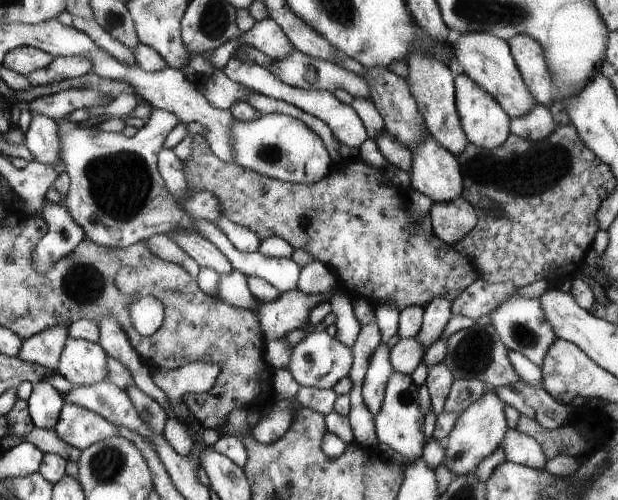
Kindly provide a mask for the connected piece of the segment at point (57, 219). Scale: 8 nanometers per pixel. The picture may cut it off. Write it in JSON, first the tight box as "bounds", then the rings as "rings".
{"bounds":[34,199,86,273],"rings":[[[64,199],[58,205],[44,203],[42,219],[48,223],[48,231],[34,249],[34,269],[38,273],[44,273],[58,259],[70,255],[72,249],[86,239],[84,229],[66,211]]]}

